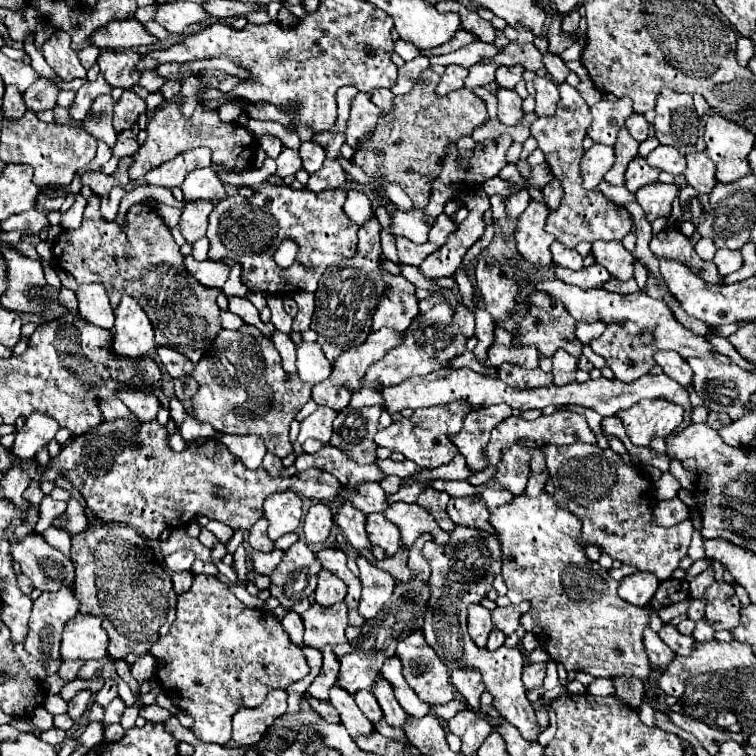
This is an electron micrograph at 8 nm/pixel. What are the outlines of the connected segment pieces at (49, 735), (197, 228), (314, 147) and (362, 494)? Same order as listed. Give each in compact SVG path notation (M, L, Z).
M50 728L50 730L46 730L46 732L40 734L40 740L48 742L52 746L60 746L66 740L66 732L60 730L60 728Z
M186 202L180 216L180 228L186 242L196 242L206 234L208 214L212 212L212 202Z
M302 142L298 154L302 158L304 170L310 172L310 174L320 170L320 166L322 166L322 162L326 158L326 152L324 152L324 148L318 142Z
M362 482L360 486L342 486L340 496L350 500L362 512L384 512L388 508L386 494L378 482Z

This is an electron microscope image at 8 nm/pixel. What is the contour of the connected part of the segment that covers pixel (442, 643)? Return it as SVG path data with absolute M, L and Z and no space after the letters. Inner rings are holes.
M456 526L450 534L448 546L438 546L434 540L424 544L424 556L430 560L430 588L432 598L428 602L426 622L424 622L424 638L436 650L440 660L450 668L476 668L484 678L486 690L494 696L494 708L514 724L522 738L528 742L536 742L540 736L540 728L536 724L534 708L526 700L526 690L522 684L522 668L524 658L518 648L500 646L498 650L490 652L486 648L478 648L466 630L466 610L470 604L480 602L486 592L492 588L494 574L500 572L502 566L502 550L496 534L488 534L474 528Z

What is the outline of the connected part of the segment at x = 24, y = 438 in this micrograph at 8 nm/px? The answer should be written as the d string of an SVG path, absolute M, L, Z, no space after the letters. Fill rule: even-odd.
M32 414L26 418L22 430L16 432L16 442L10 452L22 460L30 460L56 436L58 430L60 426L56 426L56 420L48 418L48 414Z

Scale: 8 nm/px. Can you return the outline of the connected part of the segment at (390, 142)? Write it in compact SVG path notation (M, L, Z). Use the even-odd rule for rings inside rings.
M424 70L412 88L404 96L394 96L392 112L380 114L380 126L376 134L368 138L366 149L354 153L352 164L370 176L382 176L386 182L400 184L406 190L416 208L424 208L430 198L430 182L440 172L438 160L448 148L448 138L470 136L476 126L486 122L484 102L468 88L460 88L448 96L436 96L436 72Z

